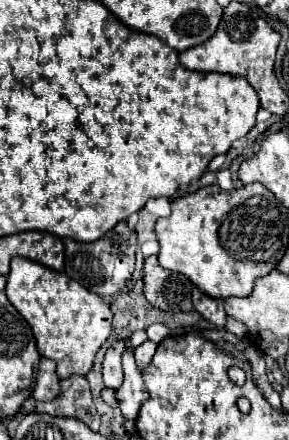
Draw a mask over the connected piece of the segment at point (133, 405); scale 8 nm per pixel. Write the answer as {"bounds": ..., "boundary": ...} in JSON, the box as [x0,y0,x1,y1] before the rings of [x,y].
{"bounds":[117,351,149,421],"boundary":[[[125,351],[123,353],[123,369],[125,369],[125,381],[123,385],[117,389],[117,401],[121,407],[121,413],[127,421],[135,421],[141,403],[149,397],[145,387],[143,387],[143,379],[141,379],[141,371],[135,365],[135,357],[133,351]]]}

